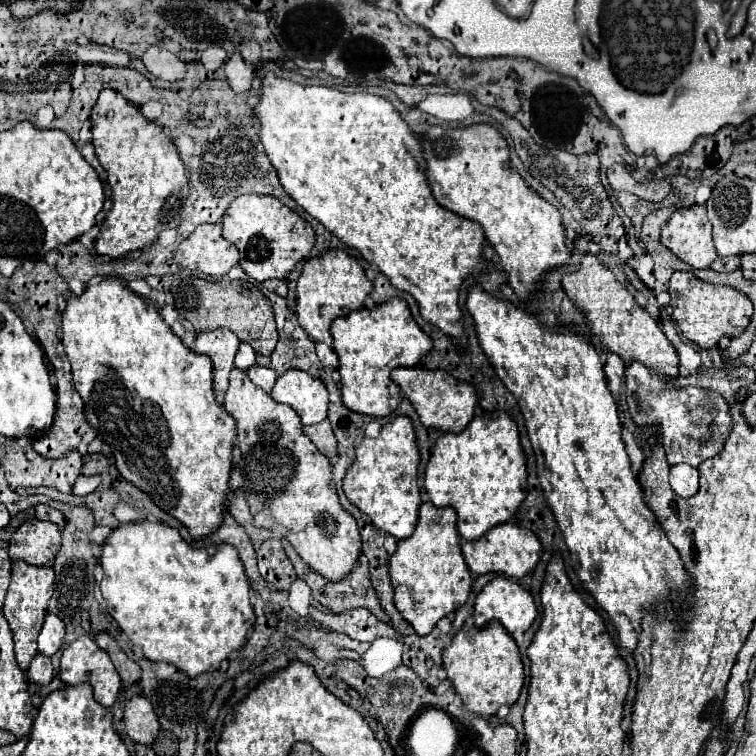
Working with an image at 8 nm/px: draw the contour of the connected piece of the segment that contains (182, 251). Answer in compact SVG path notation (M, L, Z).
M203 224L175 248L175 262L209 276L223 276L239 262L237 248L221 236L219 224Z

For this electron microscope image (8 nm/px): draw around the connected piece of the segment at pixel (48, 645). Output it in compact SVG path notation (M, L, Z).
M47 614L45 624L39 632L39 652L51 658L61 648L63 636L65 636L65 626L61 624L61 618L57 618L55 614Z

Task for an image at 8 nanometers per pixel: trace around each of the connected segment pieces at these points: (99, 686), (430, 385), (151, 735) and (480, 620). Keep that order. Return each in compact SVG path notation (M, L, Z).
M85 636L85 638L79 638L77 642L69 644L63 654L61 654L61 670L59 670L59 680L69 684L69 686L77 686L77 684L91 684L93 686L93 696L95 700L109 708L115 700L117 700L117 694L119 694L119 688L121 688L121 678L111 662L111 658L95 644L95 640L91 636Z
M395 368L391 372L393 382L403 390L403 394L413 404L415 412L419 414L421 424L443 430L443 432L461 432L471 422L475 406L477 406L477 392L471 384L455 380L451 374L443 370L423 370L423 368Z
M133 696L125 704L125 732L133 742L151 746L159 734L157 716L145 696Z
M497 576L477 596L473 622L483 626L489 620L499 620L507 632L527 630L537 616L533 596L517 582Z

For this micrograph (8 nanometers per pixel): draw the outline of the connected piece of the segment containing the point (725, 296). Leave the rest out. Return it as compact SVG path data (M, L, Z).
M691 272L673 274L669 284L669 294L673 308L671 318L677 322L681 334L687 340L695 342L697 346L701 346L703 350L715 348L721 336L729 336L729 338L739 336L747 328L753 316L753 304L749 298L745 298L745 294L733 290L731 286L713 286L701 282Z

